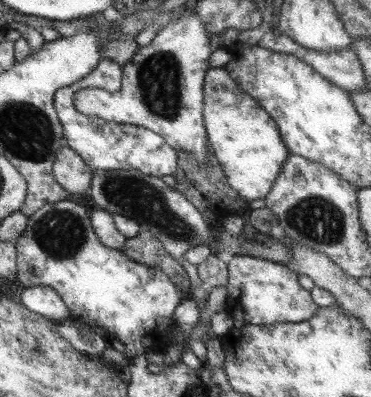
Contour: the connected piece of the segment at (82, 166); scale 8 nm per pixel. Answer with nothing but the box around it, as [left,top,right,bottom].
[52,145,94,195]

